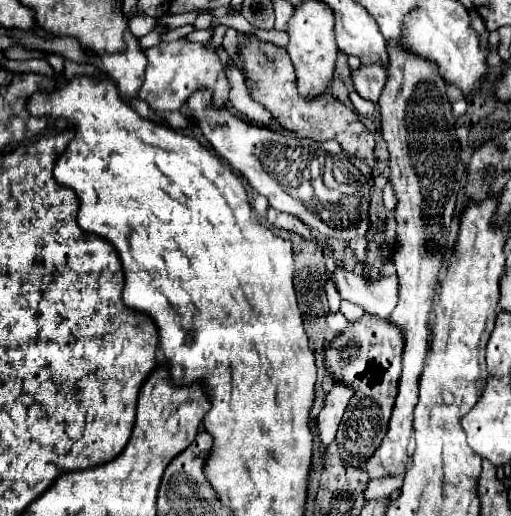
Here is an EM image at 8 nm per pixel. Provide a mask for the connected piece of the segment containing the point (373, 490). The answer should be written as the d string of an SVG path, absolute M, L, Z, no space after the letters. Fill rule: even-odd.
M404 474L396 476L396 478L378 478L378 480L370 480L364 494L366 494L366 500L370 496L388 496L388 494L394 494L396 490L400 490L402 486L402 480L404 480Z

